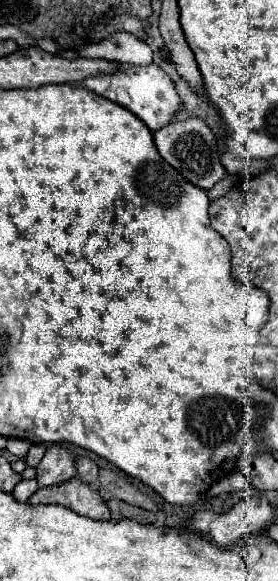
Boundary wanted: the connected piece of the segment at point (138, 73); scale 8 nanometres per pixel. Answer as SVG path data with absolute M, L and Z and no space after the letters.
M156 63L118 65L118 71L100 73L98 77L88 77L80 85L98 93L100 97L106 97L106 99L122 105L124 109L132 111L138 119L142 119L150 127L150 131L156 131L156 129L168 125L174 119L174 113L182 107L180 97L176 97L174 83Z

